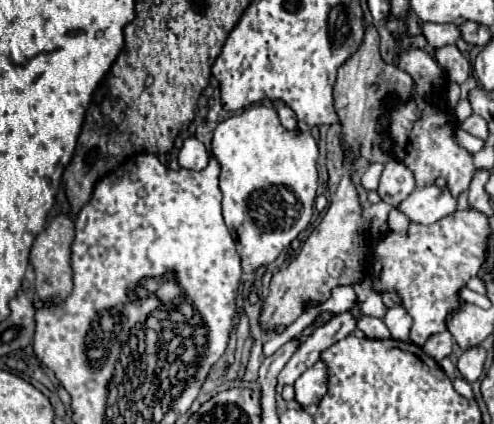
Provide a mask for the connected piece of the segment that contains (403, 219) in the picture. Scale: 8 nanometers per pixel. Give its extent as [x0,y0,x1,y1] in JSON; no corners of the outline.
[389,205,407,235]

